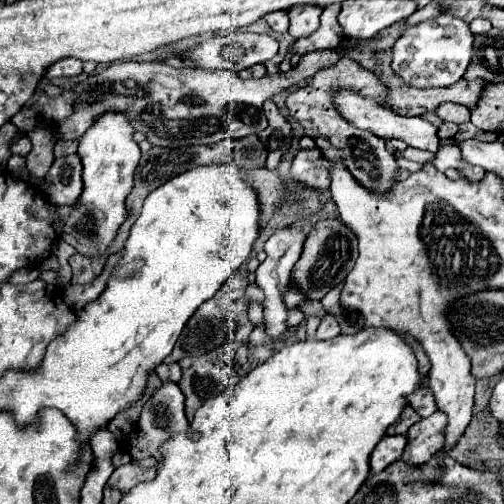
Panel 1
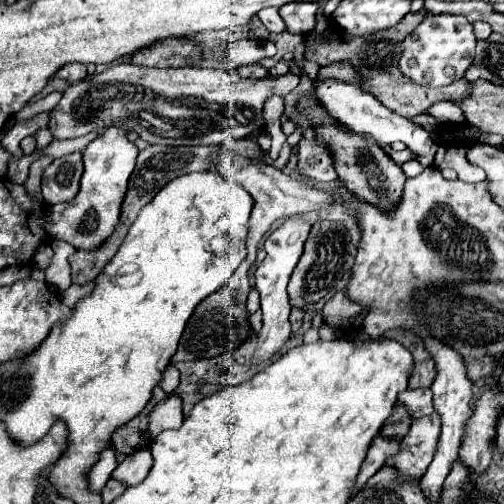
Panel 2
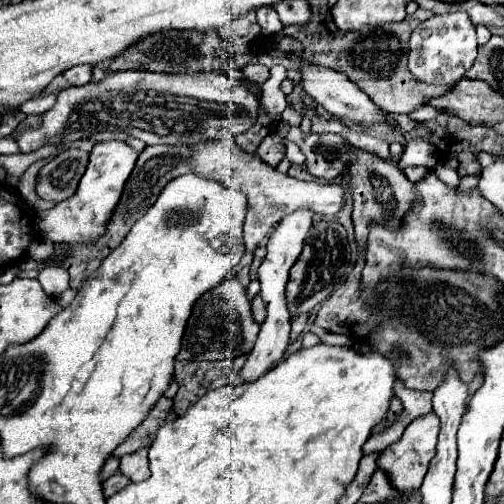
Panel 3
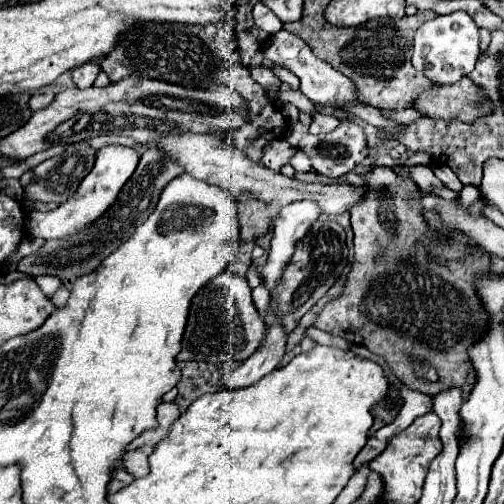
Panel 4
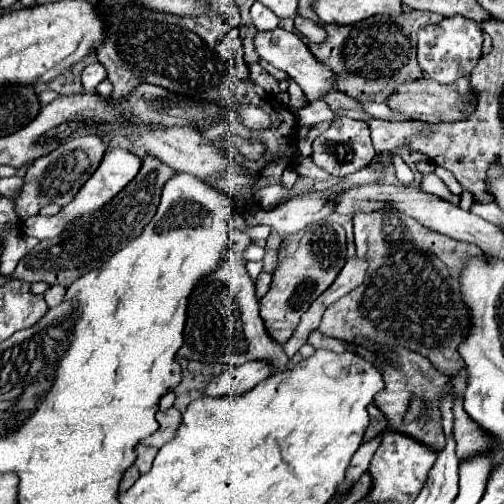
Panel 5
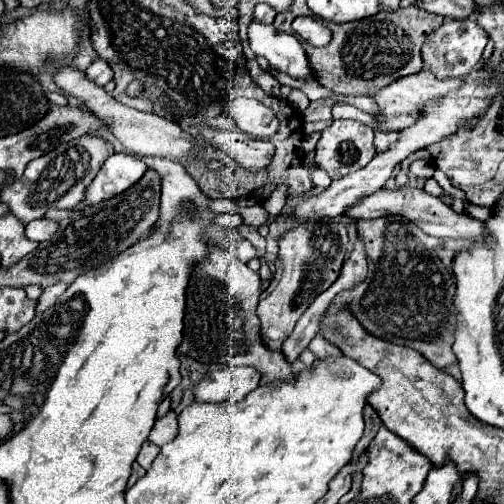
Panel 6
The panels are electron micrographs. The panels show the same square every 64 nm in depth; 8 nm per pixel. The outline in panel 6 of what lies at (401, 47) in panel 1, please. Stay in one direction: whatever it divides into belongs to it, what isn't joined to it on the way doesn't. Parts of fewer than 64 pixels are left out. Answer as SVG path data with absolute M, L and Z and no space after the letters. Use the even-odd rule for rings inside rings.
M466 18L466 20L444 20L444 24L434 30L428 38L426 44L422 48L422 58L424 58L424 66L436 74L436 78L444 80L444 78L464 78L472 68L478 66L480 58L482 58L482 50L488 42L488 34L482 26L476 24L474 18Z

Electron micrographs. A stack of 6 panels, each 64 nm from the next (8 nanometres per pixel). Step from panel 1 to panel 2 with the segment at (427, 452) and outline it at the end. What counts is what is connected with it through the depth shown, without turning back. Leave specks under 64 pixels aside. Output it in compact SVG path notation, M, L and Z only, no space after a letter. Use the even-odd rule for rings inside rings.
M430 414L412 420L410 430L400 440L400 452L386 460L386 466L396 468L400 482L420 480L434 458L440 438L440 416Z

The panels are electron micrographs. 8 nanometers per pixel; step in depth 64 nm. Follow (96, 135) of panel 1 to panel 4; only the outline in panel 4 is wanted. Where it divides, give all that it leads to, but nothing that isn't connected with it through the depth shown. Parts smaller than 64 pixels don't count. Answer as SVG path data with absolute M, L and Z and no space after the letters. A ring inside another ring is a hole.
M104 146L104 148L100 148L92 172L78 186L78 190L74 192L74 196L70 200L66 200L64 204L60 204L52 212L38 212L38 210L34 210L34 212L28 214L28 232L32 236L36 236L36 238L48 240L48 238L72 236L72 232L84 230L92 220L102 216L102 212L106 212L106 208L112 206L112 202L116 200L118 192L122 190L126 180L136 170L138 158L140 158L138 152L134 148L128 148L128 146Z

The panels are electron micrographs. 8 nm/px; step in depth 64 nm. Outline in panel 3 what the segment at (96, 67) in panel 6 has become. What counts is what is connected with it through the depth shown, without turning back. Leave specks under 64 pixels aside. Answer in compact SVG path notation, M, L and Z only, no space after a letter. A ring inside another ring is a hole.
M84 64L84 66L74 66L74 68L70 68L68 72L64 72L62 76L64 76L72 86L84 86L84 84L88 84L90 78L92 78L92 68L90 68L88 64Z

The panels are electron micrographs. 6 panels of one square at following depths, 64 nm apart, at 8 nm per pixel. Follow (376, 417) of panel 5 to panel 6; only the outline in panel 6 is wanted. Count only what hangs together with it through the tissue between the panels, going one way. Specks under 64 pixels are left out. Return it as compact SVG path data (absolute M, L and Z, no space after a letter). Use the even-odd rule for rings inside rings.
M366 404L364 406L364 422L366 422L366 430L364 430L364 436L360 438L360 442L356 444L356 450L354 450L354 456L352 456L352 460L350 462L354 462L366 448L368 448L368 444L374 440L374 436L376 436L376 432L378 432L378 428L382 426L382 422L378 420L378 414L374 412L374 408L370 406L370 404Z

